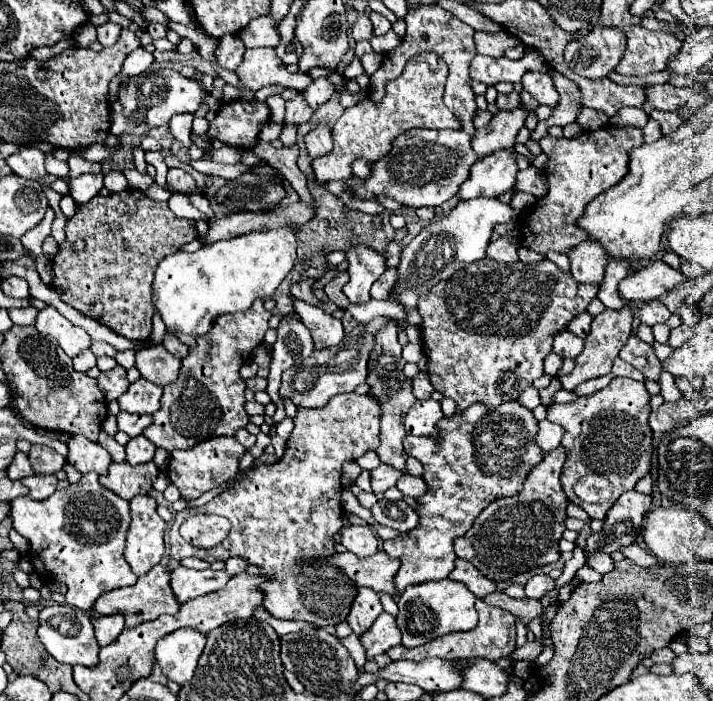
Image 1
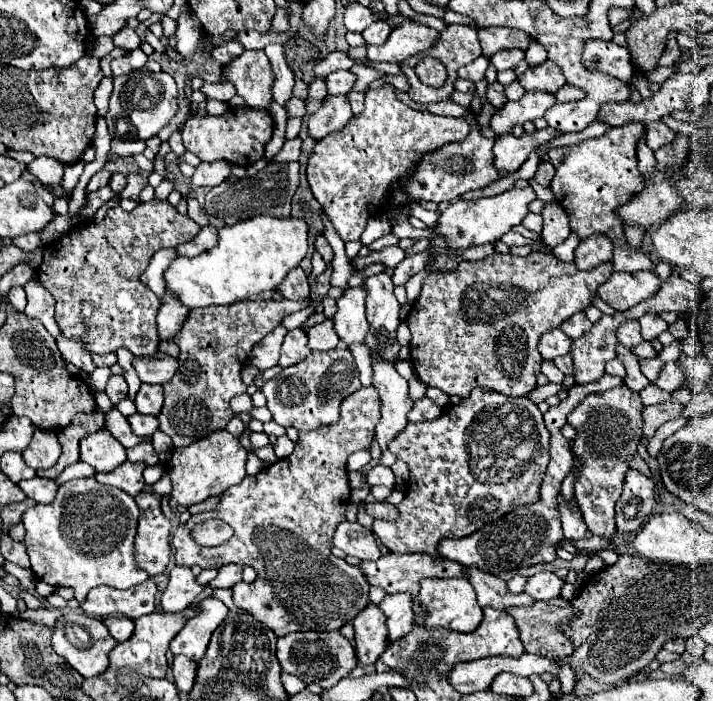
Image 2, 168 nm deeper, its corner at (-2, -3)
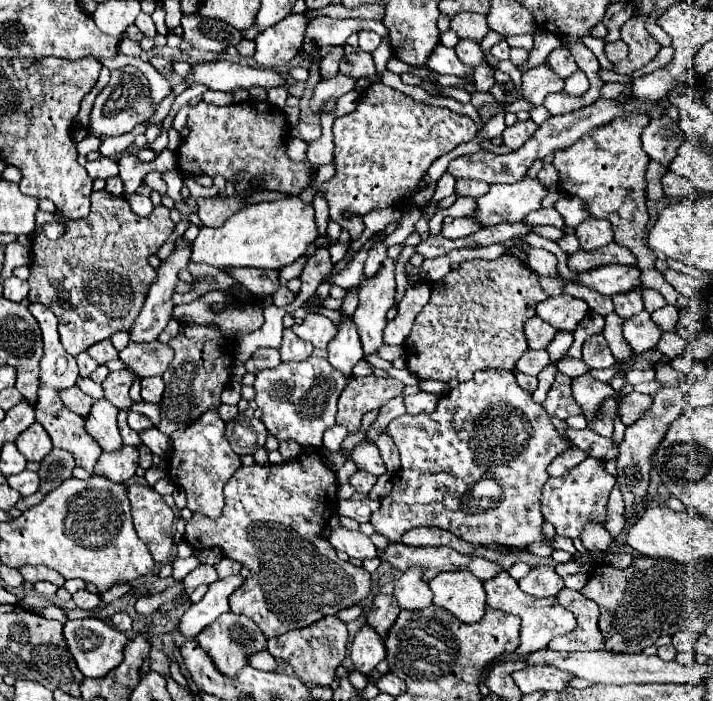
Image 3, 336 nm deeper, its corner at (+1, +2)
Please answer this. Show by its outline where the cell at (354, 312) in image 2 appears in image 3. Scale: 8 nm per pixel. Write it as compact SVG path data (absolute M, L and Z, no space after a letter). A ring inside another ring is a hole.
M342 317L342 319L344 323L338 325L338 335L328 345L328 361L336 371L340 371L344 377L350 379L352 367L362 359L364 351L352 317Z

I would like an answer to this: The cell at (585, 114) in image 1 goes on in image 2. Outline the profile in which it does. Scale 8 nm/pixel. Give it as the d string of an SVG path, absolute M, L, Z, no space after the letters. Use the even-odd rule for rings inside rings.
M545 128L537 130L535 134L525 134L523 138L497 138L493 146L493 168L497 170L499 178L507 178L513 172L517 172L533 148L539 148L541 144L545 144L551 138L557 138L559 134L561 132L557 132L555 128Z

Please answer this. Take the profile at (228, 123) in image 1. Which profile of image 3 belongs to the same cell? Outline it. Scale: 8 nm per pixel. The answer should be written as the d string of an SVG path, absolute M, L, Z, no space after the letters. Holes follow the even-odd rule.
M250 99L228 107L216 107L200 101L190 107L188 127L190 135L178 147L176 155L176 169L182 175L208 175L210 179L222 175L226 181L230 181L242 173L242 179L236 183L236 193L248 189L252 179L258 179L258 189L290 195L300 195L316 175L316 169L308 159L292 161L286 155L286 115L282 109L278 111L266 101Z

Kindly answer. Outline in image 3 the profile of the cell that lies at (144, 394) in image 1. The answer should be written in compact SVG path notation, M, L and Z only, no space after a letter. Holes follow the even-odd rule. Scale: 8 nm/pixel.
M146 377L140 381L140 385L142 385L142 399L146 403L160 403L164 391L162 377Z

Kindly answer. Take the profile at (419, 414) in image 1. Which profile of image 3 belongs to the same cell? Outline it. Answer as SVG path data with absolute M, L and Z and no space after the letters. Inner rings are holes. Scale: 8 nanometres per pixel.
M420 391L418 395L410 395L410 397L406 397L406 399L404 399L404 405L406 405L406 411L408 411L410 415L430 413L430 411L436 409L436 405L438 405L438 395Z

